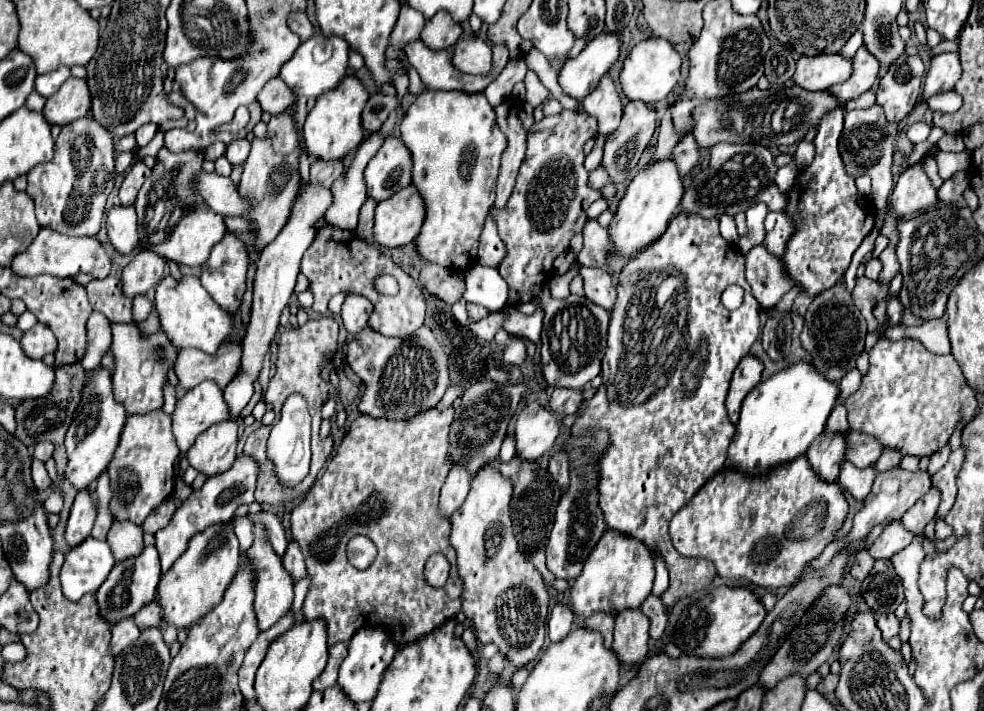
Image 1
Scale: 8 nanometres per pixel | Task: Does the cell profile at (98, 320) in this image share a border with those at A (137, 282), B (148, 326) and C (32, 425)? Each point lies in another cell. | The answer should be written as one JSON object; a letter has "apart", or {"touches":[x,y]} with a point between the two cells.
{"A":"apart","B":"apart","C":{"touches":[82,366]}}

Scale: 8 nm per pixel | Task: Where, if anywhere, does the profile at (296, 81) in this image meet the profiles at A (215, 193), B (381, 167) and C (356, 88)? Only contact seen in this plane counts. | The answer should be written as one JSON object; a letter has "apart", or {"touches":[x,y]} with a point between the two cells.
{"A":"apart","B":"apart","C":{"touches":[332,89]}}

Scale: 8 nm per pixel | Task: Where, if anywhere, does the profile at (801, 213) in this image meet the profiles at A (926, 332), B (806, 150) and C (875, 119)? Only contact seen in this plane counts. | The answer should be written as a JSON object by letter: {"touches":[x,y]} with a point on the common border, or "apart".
{"A":"apart","B":{"touches":[812,160]},"C":{"touches":[840,152]}}

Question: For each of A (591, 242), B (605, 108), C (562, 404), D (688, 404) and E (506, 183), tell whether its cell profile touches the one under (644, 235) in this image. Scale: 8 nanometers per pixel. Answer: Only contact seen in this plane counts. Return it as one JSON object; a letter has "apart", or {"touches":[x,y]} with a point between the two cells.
{"A":{"touches":[611,240]},"B":"apart","C":"apart","D":{"touches":[656,238]},"E":"apart"}

